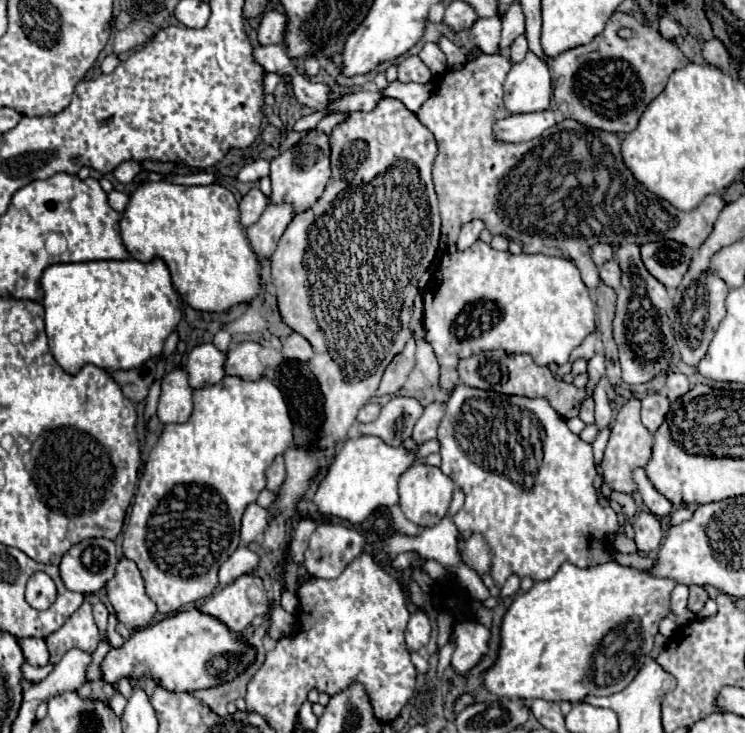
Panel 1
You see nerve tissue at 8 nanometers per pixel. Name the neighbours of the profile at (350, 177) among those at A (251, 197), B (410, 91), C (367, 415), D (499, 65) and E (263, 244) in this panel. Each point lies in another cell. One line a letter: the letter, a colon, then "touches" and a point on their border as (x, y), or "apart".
A: apart
B: touches (401, 102)
C: touches (361, 408)
D: touches (433, 168)
E: touches (281, 236)

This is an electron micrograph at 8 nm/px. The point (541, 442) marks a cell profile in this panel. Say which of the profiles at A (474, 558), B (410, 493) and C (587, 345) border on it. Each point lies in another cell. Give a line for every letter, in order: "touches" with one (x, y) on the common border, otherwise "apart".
A: touches (485, 542)
B: touches (447, 475)
C: apart

